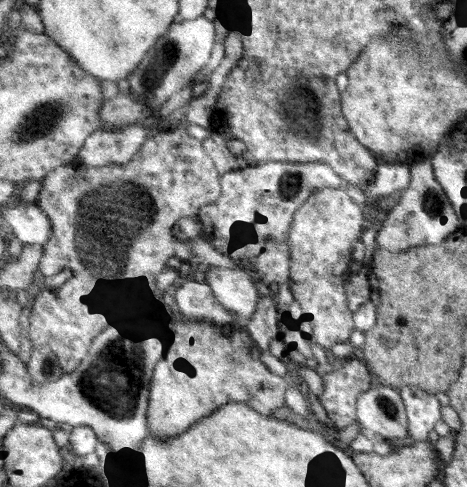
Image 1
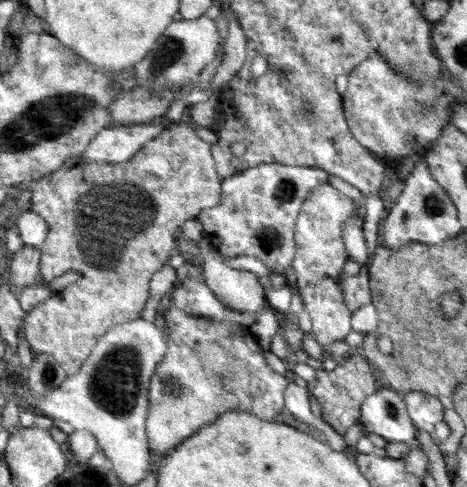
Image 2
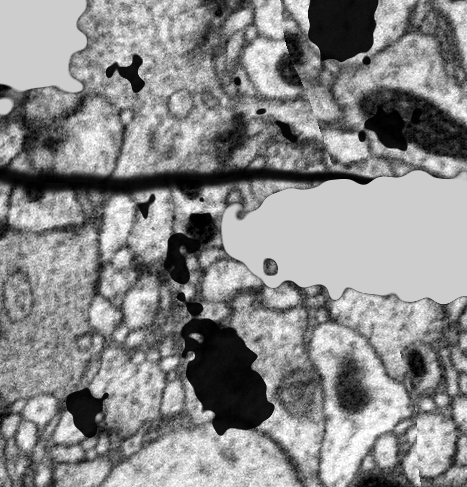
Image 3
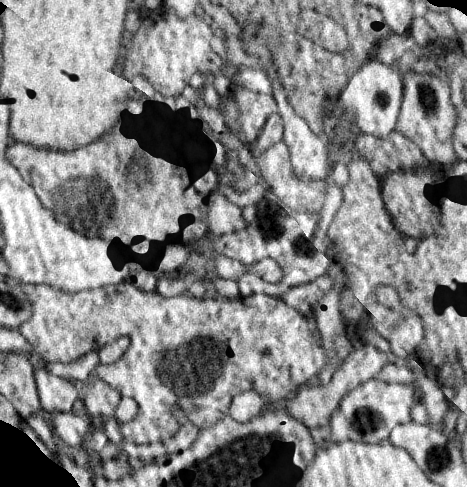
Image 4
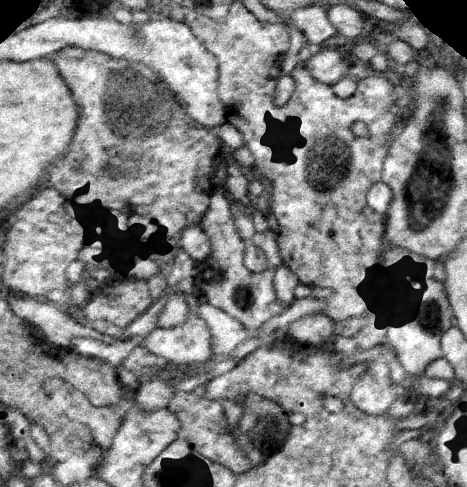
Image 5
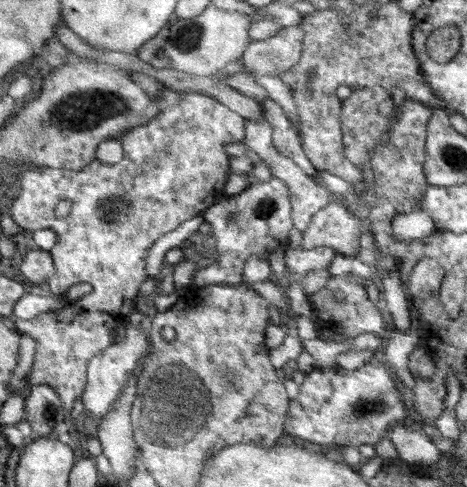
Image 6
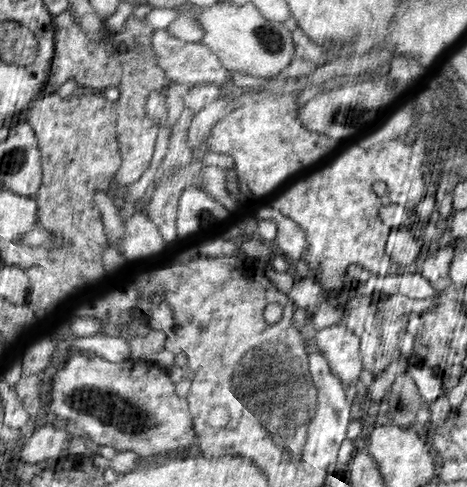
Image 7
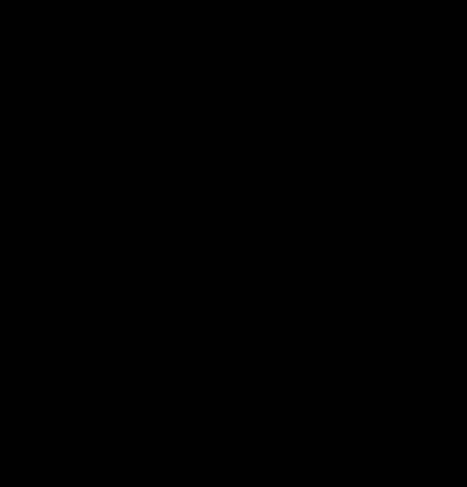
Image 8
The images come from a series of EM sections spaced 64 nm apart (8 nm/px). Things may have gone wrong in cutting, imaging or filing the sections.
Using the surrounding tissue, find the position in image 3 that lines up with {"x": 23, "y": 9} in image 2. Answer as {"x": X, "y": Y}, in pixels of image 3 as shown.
{"x": 440, "y": 7}

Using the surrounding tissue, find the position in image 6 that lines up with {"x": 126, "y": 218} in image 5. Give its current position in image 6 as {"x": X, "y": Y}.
{"x": 271, "y": 346}

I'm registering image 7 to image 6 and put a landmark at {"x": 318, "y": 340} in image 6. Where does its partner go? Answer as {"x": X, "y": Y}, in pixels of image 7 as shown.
{"x": 148, "y": 331}

